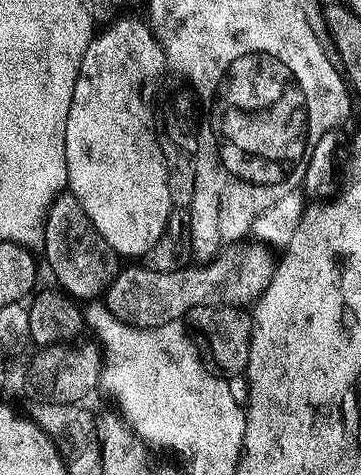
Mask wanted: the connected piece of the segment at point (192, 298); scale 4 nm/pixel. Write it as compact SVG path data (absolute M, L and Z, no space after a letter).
M228 247L221 250L215 256L217 258L208 265L200 267L185 267L184 265L172 272L156 273L140 265L128 269L123 268L119 270L104 294L105 308L119 321L124 321L129 325L137 328L157 328L163 321L171 320L173 318L171 315L176 314L179 317L184 317L197 306L214 305L220 300L225 305L234 305L236 301L234 288L245 279L246 273L238 265L237 255L230 249L233 248Z

